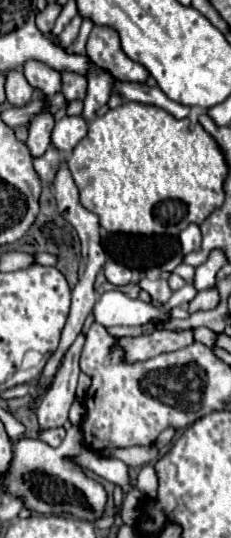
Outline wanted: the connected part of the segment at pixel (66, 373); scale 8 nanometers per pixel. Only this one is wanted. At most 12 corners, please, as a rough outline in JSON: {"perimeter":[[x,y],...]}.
{"perimeter":[[84,335],[36,409],[40,429],[62,427],[74,401]]}

